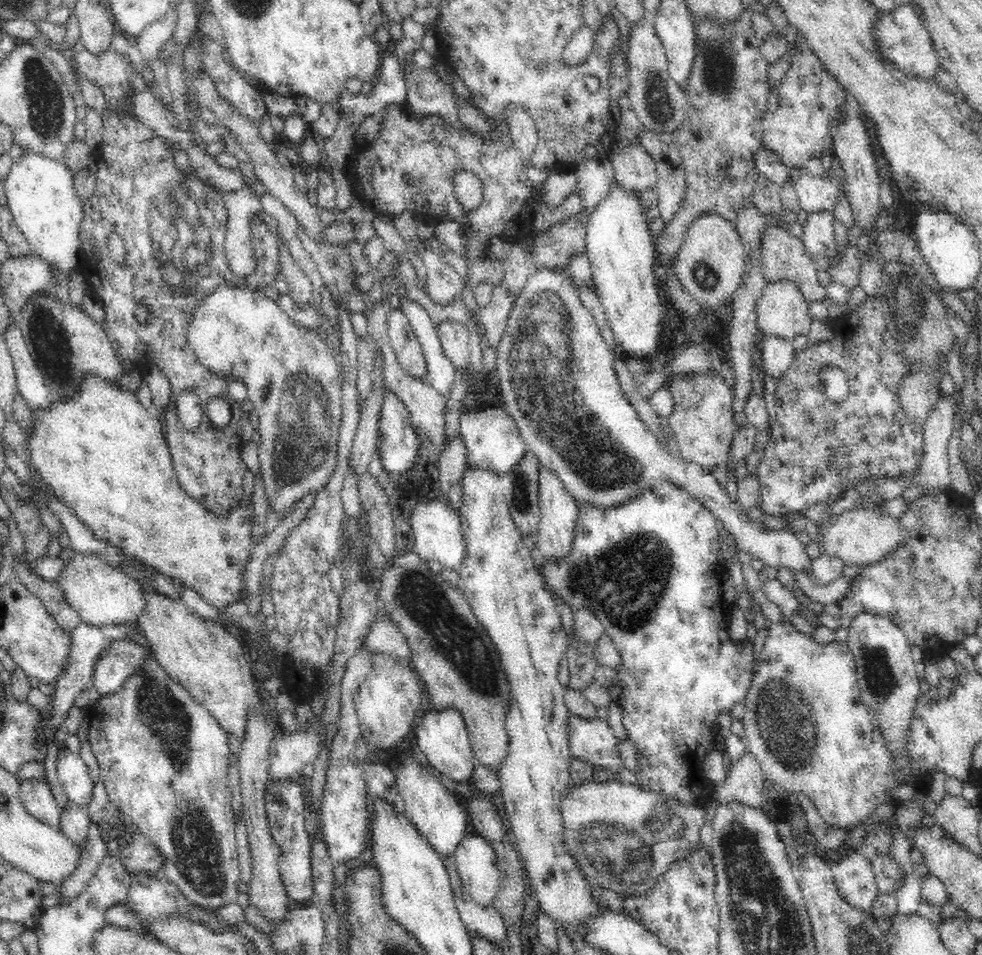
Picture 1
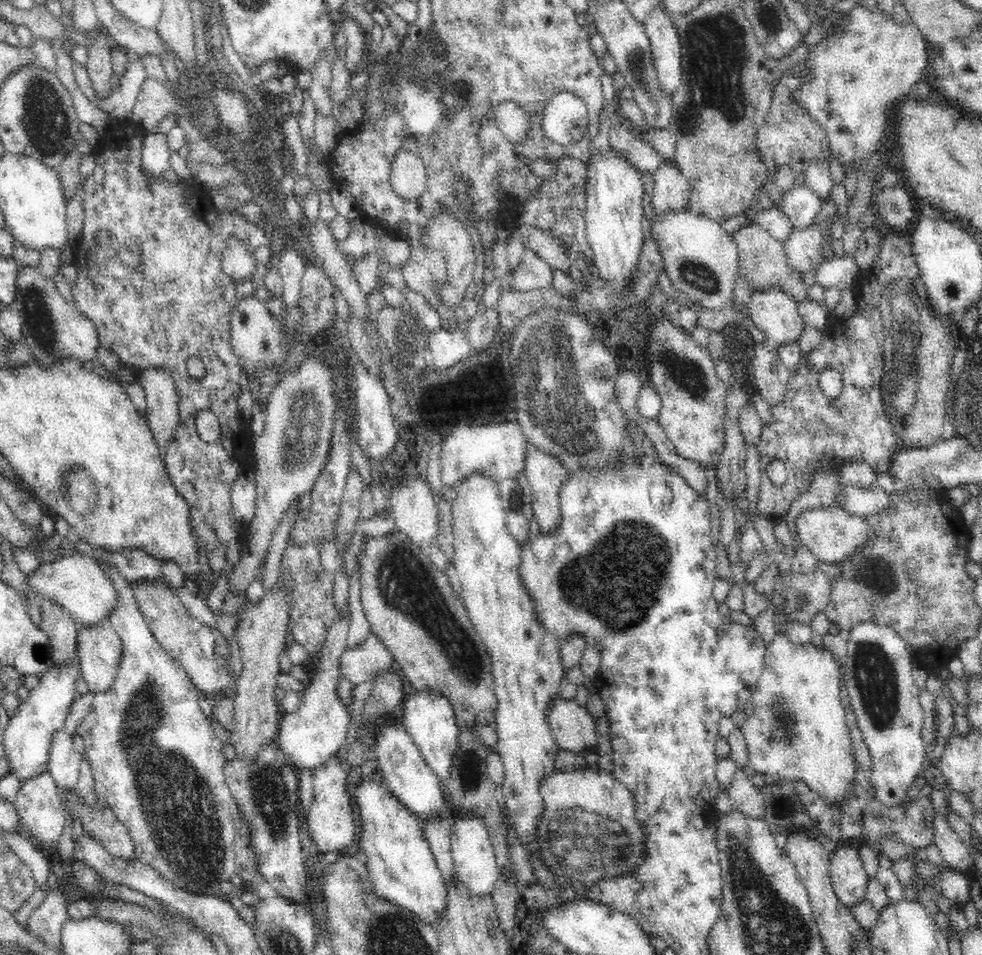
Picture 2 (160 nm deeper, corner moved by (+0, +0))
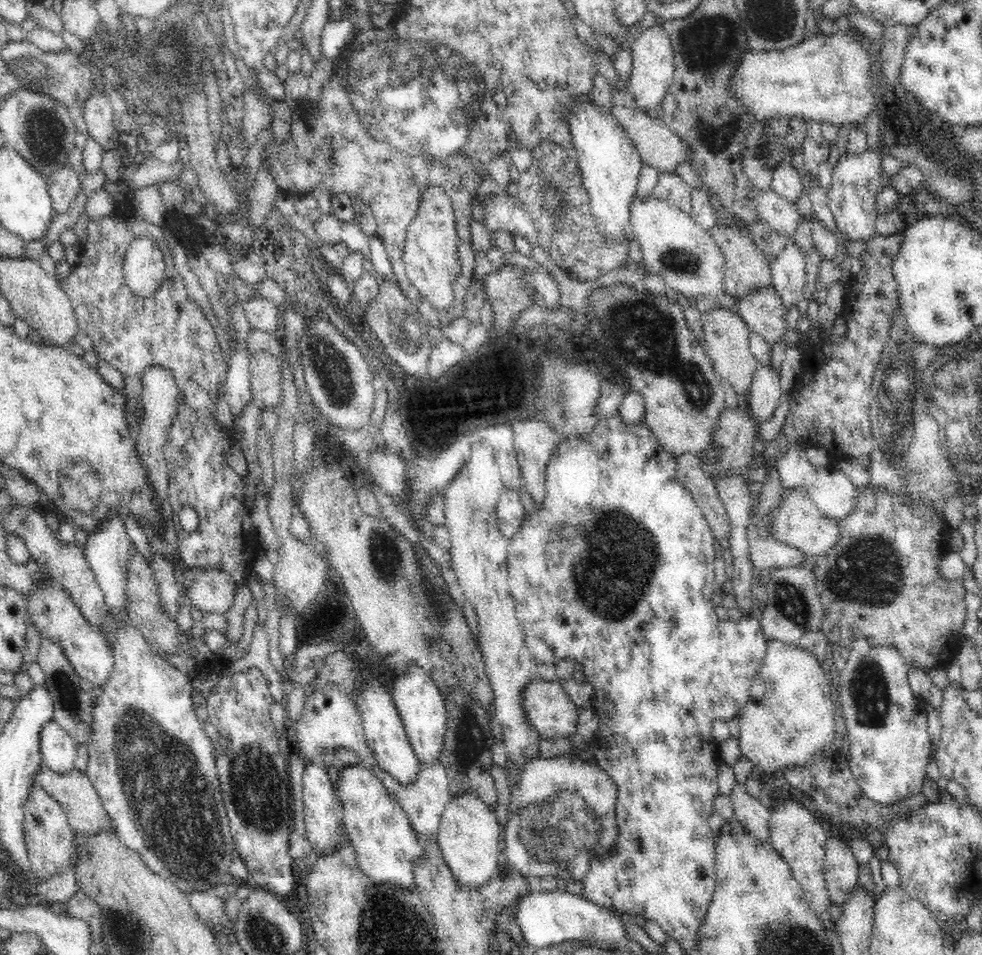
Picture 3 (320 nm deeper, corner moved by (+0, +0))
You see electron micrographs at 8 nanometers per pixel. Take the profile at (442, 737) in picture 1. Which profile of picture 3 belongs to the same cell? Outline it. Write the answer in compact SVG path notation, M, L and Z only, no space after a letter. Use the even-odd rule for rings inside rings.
M413 667L405 674L397 676L391 696L418 758L425 764L439 762L445 748L447 713L449 711L438 686L424 670Z

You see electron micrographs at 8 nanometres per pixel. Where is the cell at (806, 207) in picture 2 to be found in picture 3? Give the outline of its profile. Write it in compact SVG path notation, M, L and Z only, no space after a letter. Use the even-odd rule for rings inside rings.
M753 188L749 194L756 199L759 217L773 226L780 236L794 242L801 222L797 202L791 202L772 190L764 193Z

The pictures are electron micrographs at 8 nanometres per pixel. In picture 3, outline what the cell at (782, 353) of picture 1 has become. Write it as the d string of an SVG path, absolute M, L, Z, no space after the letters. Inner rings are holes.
M758 362L750 380L750 412L758 422L765 422L773 417L780 402L780 371Z

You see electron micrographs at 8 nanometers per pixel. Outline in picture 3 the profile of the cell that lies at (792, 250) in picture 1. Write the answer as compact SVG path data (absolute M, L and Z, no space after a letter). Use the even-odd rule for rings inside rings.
M714 226L710 232L717 241L717 244L722 247L728 262L724 288L722 288L724 299L731 296L740 298L751 292L756 292L760 288L773 288L773 273L771 268L773 260L766 258L766 254L758 248L754 240L750 239L749 235L743 232L737 232L726 226Z

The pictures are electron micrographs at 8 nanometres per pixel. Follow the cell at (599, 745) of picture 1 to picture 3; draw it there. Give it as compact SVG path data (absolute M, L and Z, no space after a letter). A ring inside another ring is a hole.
M540 680L525 691L529 722L544 740L569 739L577 734L578 706L555 681Z

